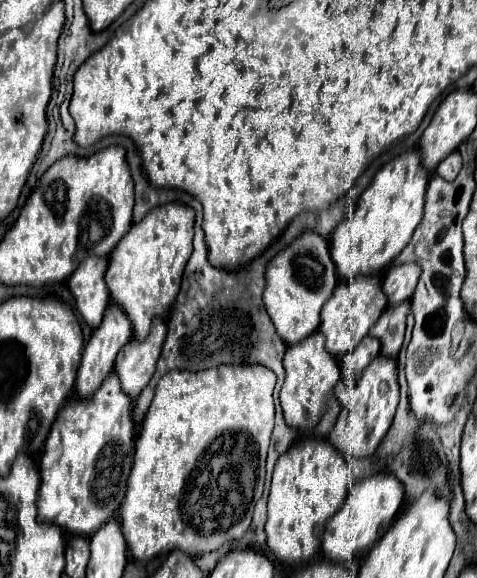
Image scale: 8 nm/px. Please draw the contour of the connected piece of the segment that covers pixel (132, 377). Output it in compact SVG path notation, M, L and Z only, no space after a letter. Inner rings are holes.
M155 320L151 324L151 334L143 340L131 340L127 342L115 362L115 374L121 380L121 388L123 392L135 402L139 392L149 384L153 372L155 372L155 364L159 360L163 342L165 342L165 324L163 320Z

